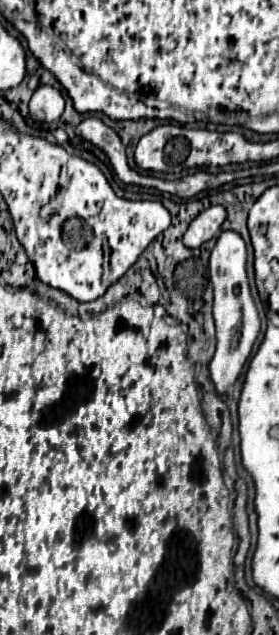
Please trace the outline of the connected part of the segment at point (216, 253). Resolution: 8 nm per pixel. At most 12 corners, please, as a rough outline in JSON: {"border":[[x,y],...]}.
{"border":[[221,232],[209,260],[219,394],[241,374],[261,326],[243,238]]}

